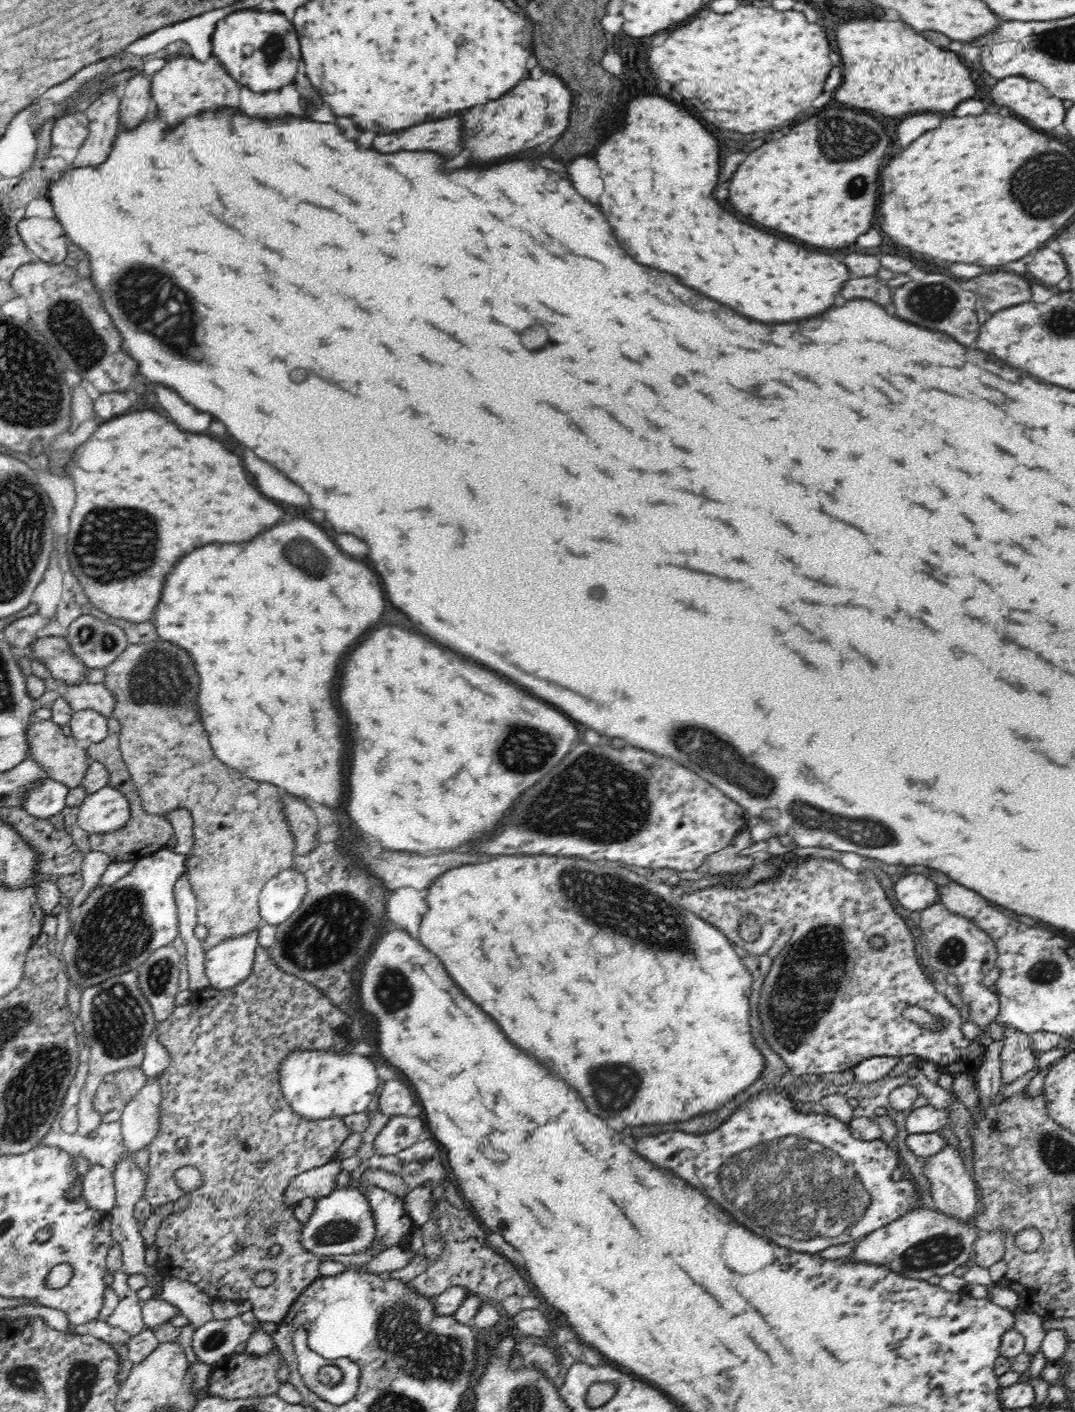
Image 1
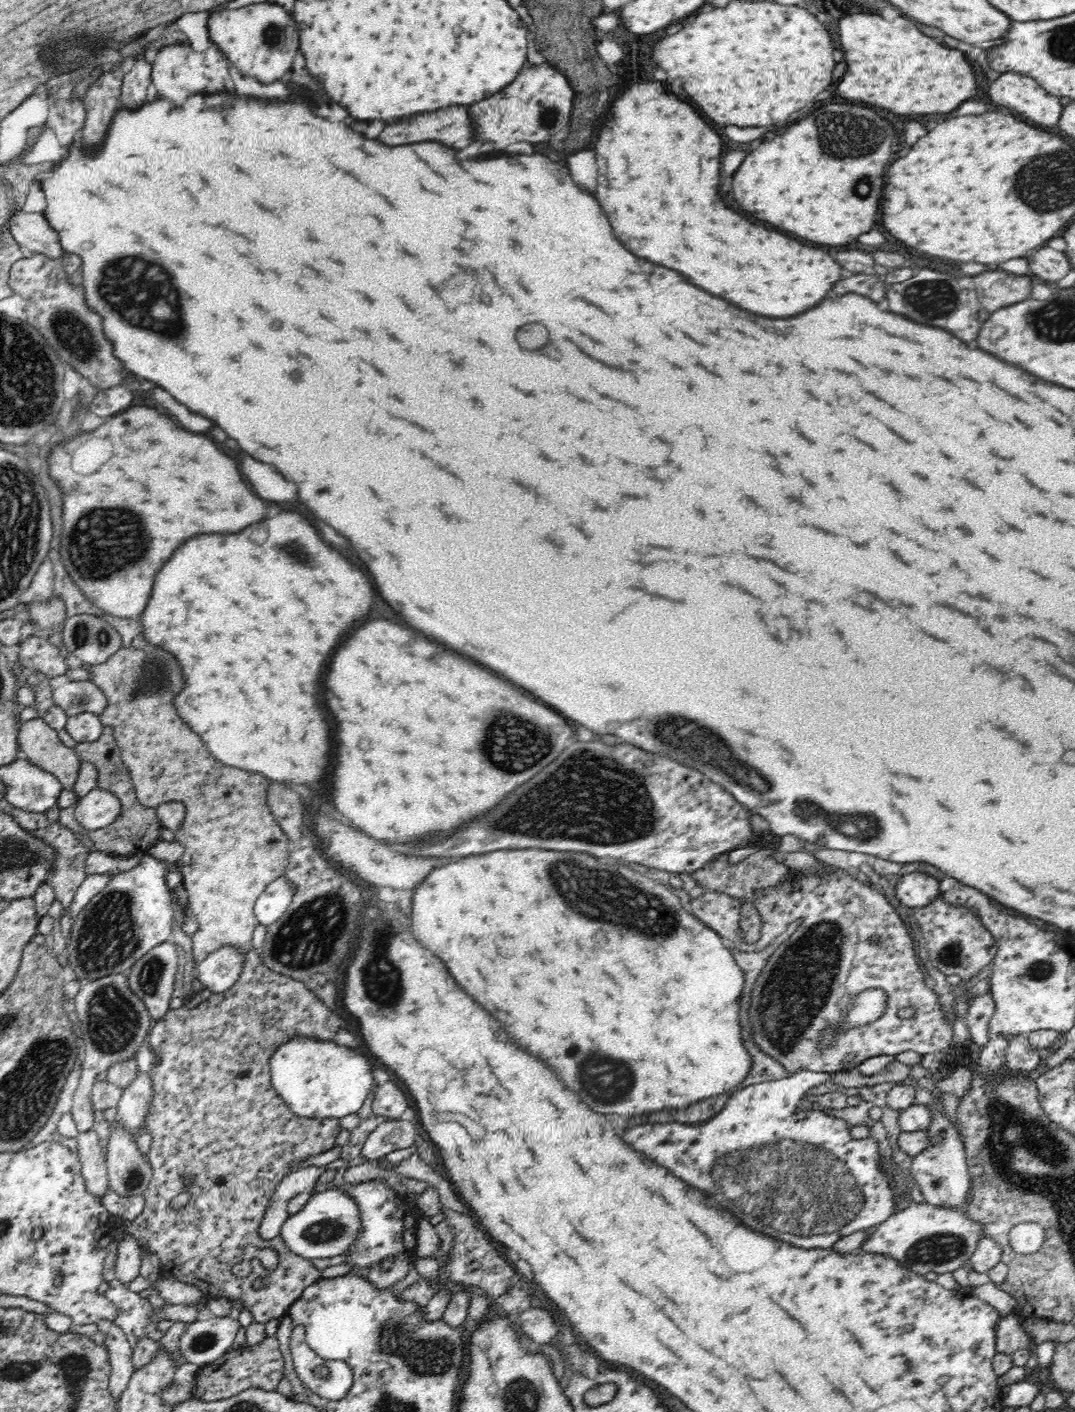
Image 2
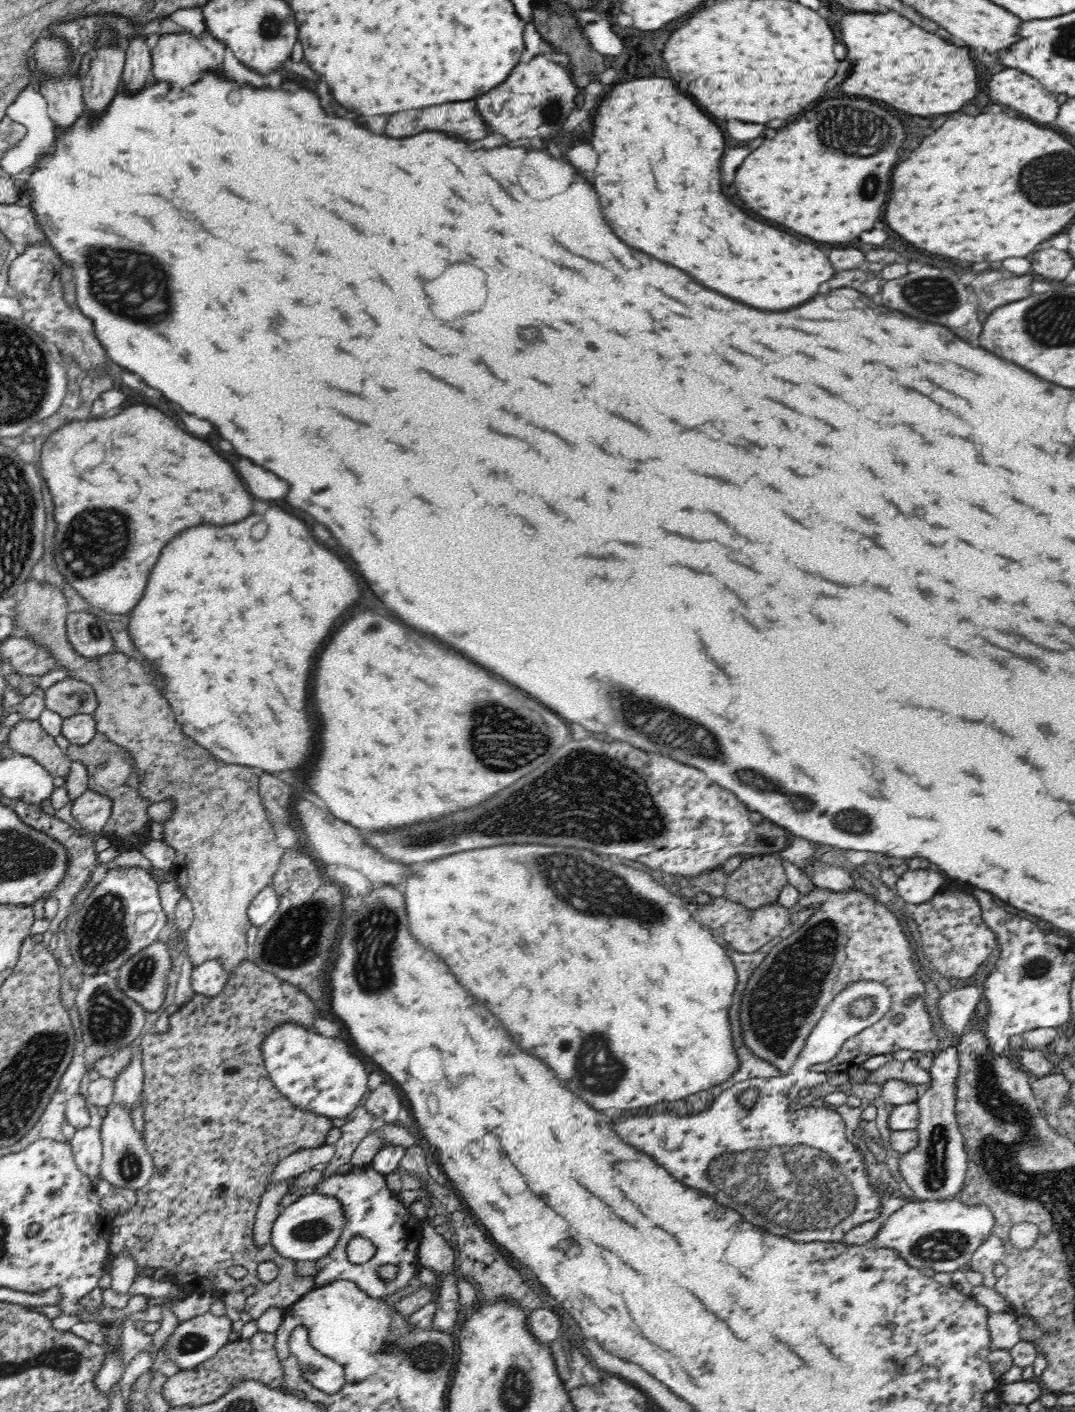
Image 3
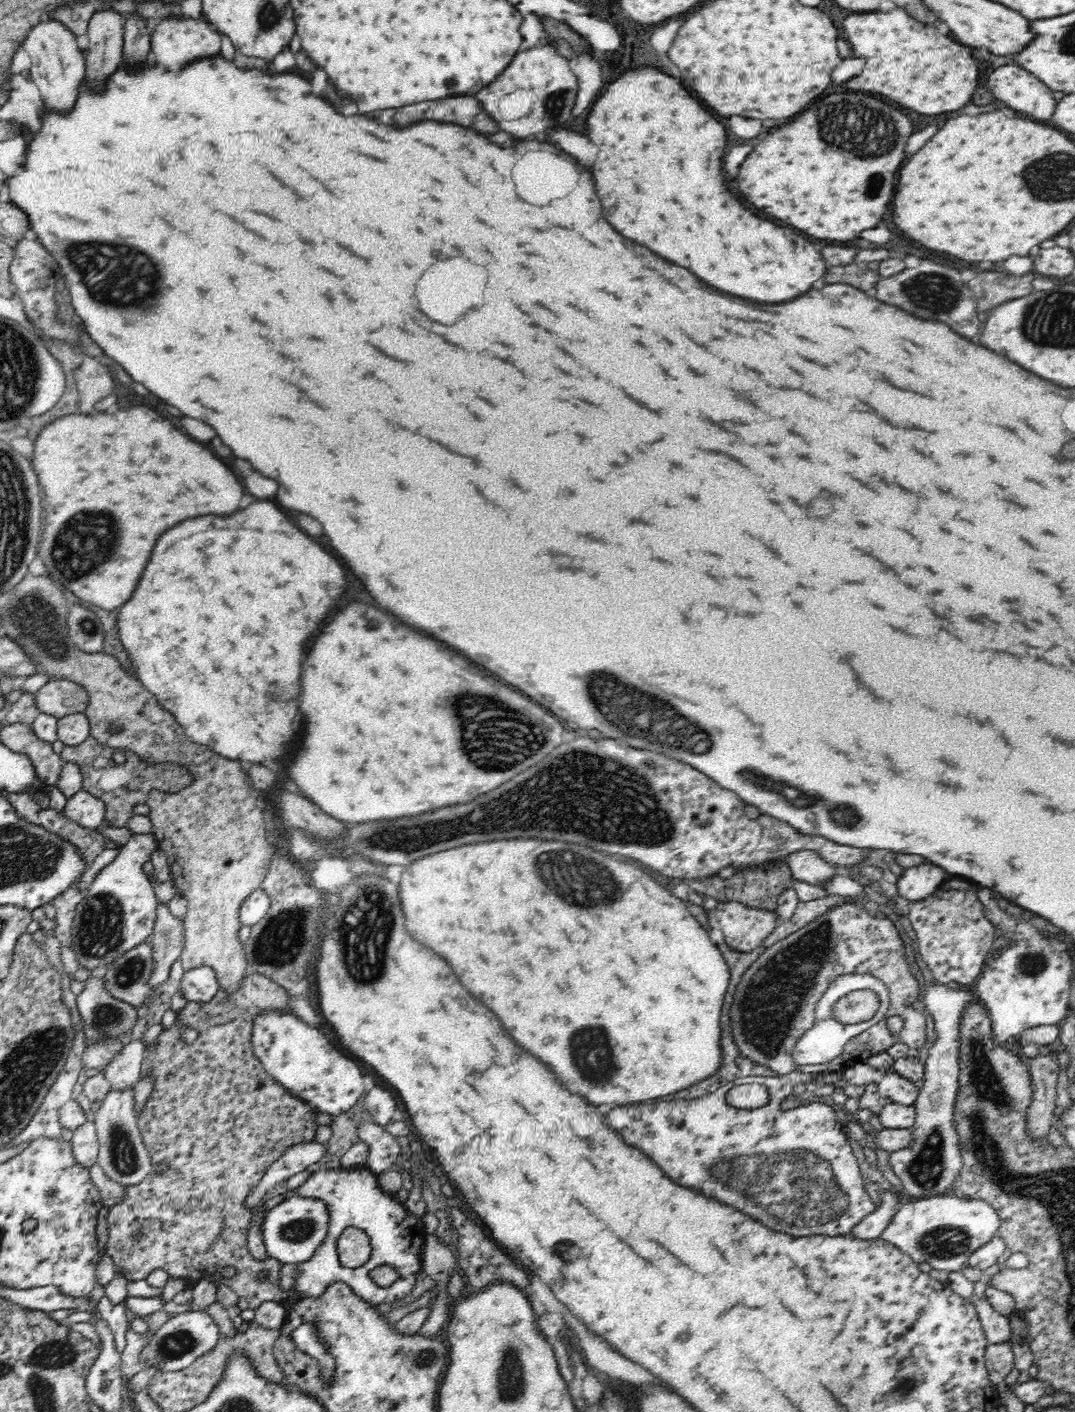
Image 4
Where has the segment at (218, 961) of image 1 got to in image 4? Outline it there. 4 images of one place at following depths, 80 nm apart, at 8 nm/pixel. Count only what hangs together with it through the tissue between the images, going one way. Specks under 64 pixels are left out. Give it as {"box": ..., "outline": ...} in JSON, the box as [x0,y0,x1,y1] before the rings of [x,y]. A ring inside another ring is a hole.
{"box":[178,966,219,1003],"outline":[[[206,966],[185,971],[179,980],[178,991],[186,1003],[207,1003],[219,991],[216,973]]]}

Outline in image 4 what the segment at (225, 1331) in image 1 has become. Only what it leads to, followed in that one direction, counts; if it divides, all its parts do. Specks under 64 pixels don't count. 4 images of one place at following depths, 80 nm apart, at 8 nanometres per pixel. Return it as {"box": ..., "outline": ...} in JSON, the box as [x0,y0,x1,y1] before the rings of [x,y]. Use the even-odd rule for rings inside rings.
{"box":[138,1311,219,1372],"outline":[[[188,1311],[168,1317],[140,1350],[138,1361],[144,1363],[144,1368],[155,1369],[155,1372],[176,1372],[188,1368],[198,1356],[212,1350],[219,1340],[219,1327],[206,1311]]]}

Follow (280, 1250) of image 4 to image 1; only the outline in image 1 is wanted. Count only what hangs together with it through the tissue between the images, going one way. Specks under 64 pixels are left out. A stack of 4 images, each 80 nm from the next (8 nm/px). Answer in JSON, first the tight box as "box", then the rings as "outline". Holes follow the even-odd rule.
{"box":[298,1188,374,1258],"outline":[[[336,1188],[326,1196],[320,1196],[315,1199],[313,1212],[305,1222],[300,1222],[300,1234],[298,1241],[306,1251],[324,1258],[336,1256],[336,1254],[356,1254],[366,1251],[366,1248],[372,1244],[374,1240],[374,1219],[372,1219],[372,1211],[370,1205],[366,1201],[366,1197],[362,1195],[360,1189]]]}

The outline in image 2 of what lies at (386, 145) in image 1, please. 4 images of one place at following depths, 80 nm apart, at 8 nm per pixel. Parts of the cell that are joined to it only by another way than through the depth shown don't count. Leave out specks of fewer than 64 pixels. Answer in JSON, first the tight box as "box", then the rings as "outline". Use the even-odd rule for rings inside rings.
{"box":[378,106,474,150],"outline":[[[448,106],[448,108],[432,110],[432,112],[420,112],[420,114],[400,120],[398,124],[390,124],[384,128],[384,132],[378,138],[380,138],[380,142],[384,142],[388,146],[412,144],[412,142],[422,142],[422,140],[438,140],[446,146],[460,150],[474,142],[474,128],[472,128],[472,120],[470,120],[466,106]]]}

